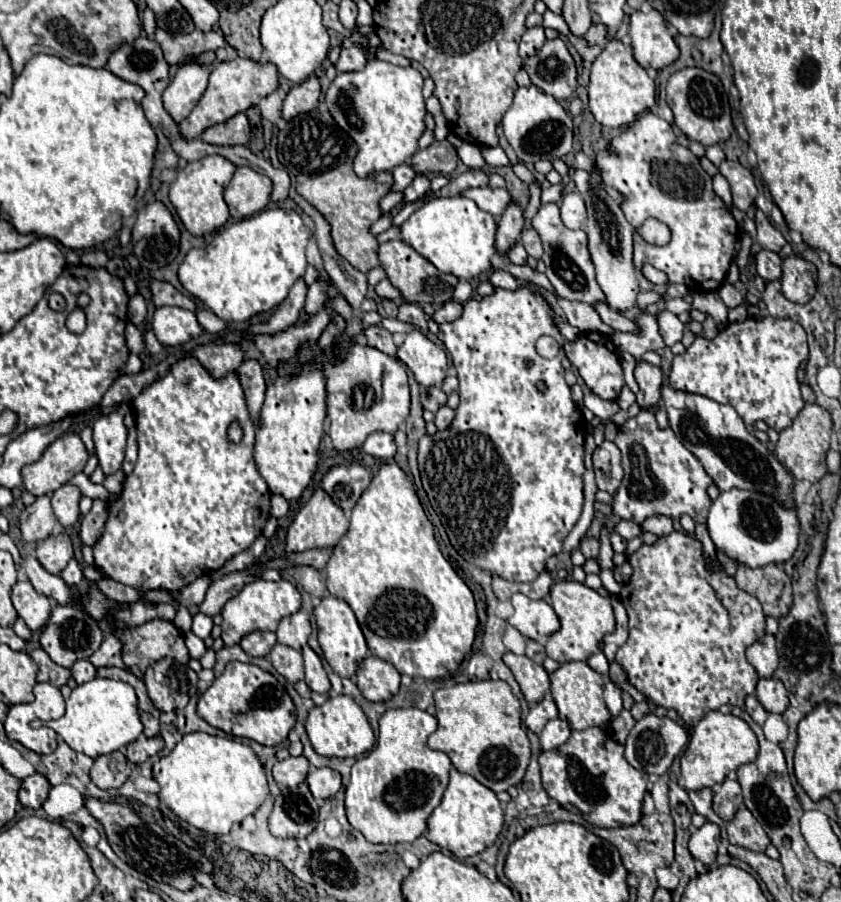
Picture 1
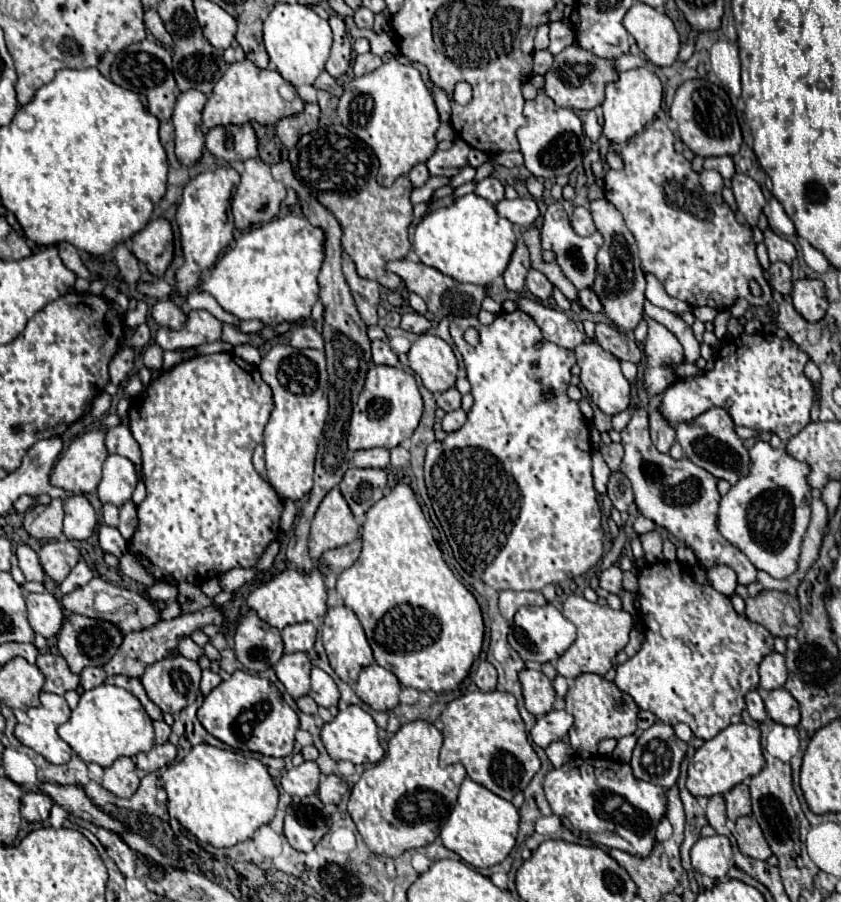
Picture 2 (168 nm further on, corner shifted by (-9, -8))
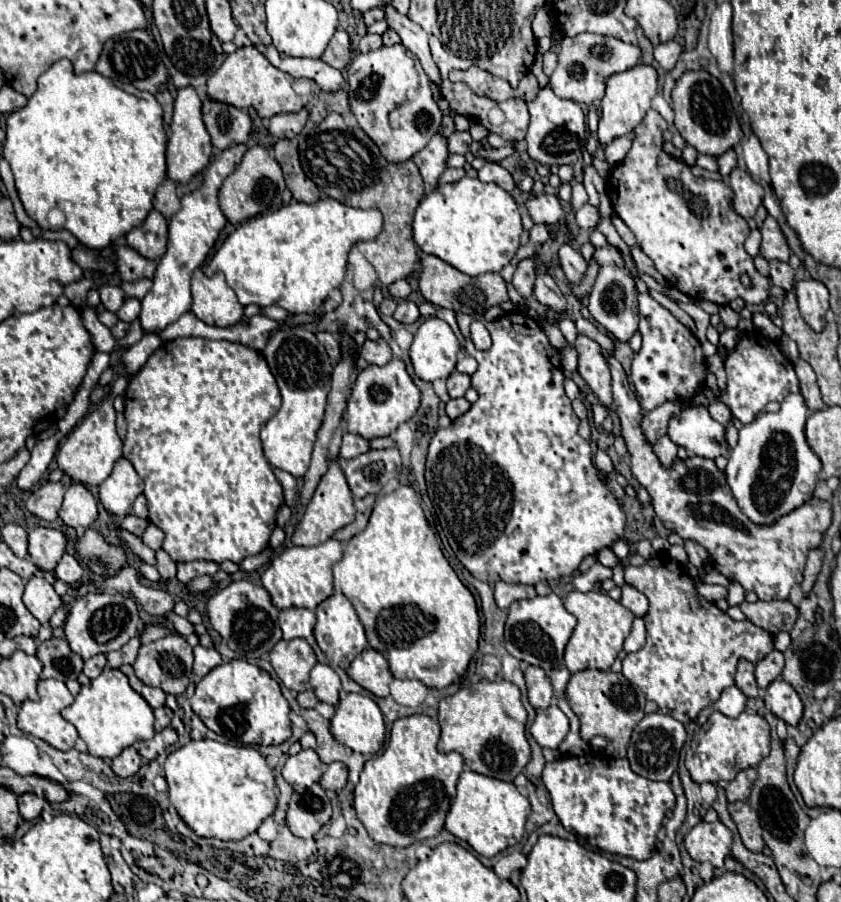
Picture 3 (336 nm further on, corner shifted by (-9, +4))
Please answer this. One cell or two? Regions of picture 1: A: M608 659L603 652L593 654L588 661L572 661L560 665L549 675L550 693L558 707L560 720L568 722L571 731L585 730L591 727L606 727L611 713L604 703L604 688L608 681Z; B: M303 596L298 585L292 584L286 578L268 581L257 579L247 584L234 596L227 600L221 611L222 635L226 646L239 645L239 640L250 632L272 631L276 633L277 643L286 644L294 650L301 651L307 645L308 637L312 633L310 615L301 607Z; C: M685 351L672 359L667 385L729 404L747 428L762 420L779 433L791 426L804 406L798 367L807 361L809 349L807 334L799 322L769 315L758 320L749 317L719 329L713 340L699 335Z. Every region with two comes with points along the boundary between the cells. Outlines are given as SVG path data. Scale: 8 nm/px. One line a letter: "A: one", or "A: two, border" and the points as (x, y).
A: two, border (587, 661), (595, 671), (602, 673), (606, 677)
B: two, border (301, 609), (284, 617), (278, 623), (275, 631)
C: one

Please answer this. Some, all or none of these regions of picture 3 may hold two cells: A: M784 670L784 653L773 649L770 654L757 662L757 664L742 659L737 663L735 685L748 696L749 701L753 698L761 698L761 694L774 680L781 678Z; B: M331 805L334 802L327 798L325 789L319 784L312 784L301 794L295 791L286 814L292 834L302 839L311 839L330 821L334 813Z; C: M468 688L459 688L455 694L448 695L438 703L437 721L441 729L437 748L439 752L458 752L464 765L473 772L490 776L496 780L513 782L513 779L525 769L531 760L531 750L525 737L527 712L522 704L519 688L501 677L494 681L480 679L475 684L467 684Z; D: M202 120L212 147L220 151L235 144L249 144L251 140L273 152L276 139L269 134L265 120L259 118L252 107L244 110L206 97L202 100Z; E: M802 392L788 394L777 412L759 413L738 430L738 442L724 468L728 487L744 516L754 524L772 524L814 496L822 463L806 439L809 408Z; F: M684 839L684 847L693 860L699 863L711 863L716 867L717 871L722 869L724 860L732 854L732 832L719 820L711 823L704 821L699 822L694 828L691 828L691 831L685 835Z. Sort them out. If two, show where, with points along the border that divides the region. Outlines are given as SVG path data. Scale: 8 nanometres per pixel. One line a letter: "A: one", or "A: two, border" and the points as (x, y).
A: two, border (756, 664), (753, 673), (756, 685), (761, 693)
B: one
C: one
D: two, border (247, 110), (251, 122), (250, 139)
E: one
F: one

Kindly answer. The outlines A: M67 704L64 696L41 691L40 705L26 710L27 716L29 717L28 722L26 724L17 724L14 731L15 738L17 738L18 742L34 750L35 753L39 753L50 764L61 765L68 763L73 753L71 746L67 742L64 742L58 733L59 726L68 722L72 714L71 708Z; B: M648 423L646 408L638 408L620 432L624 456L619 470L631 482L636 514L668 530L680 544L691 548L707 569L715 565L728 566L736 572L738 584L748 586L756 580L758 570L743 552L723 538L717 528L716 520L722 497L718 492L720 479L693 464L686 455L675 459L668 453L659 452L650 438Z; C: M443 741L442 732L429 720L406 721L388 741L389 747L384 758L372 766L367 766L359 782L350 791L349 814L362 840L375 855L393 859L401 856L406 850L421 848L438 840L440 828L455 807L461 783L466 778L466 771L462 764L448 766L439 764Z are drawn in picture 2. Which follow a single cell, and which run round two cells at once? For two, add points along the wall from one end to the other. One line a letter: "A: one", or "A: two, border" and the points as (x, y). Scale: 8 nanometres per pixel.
A: one
B: one
C: one

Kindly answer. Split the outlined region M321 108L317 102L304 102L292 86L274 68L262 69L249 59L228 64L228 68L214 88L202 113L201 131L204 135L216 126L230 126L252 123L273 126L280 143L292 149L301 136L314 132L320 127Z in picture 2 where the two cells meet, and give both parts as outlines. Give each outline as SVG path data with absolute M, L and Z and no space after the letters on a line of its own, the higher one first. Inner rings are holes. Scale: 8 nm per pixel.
M249 59L228 64L228 68L214 88L202 113L201 131L204 135L216 126L230 126L252 123L275 127L283 117L302 112L304 102L299 98L296 88L292 86L274 68L262 69Z
M317 102L304 104L302 112L283 117L275 125L275 131L280 143L286 149L292 149L301 136L314 132L320 127L321 108Z

